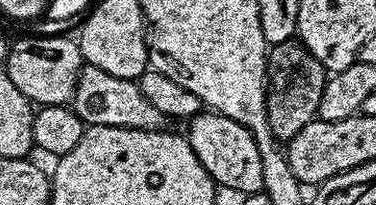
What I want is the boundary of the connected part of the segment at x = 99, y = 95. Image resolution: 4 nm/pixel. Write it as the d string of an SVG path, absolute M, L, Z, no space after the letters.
M84 64L77 79L75 93L69 102L70 108L82 119L84 126L125 127L126 129L161 129L168 124L169 118L161 115L141 91L138 80L121 79L101 71L101 67Z

